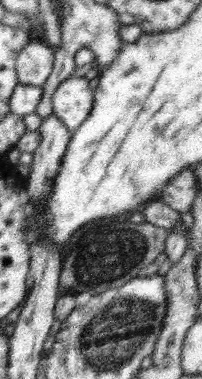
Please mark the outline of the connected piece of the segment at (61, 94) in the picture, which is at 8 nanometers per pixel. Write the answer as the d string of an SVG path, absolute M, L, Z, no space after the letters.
M69 76L51 96L52 113L74 132L87 119L93 107L94 90L85 76Z

